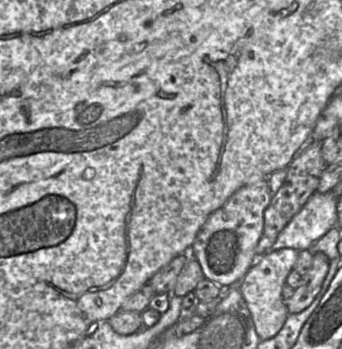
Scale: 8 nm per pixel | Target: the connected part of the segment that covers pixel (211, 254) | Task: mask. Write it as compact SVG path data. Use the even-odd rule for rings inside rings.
M260 179L241 187L208 217L189 252L189 256L200 264L206 279L222 289L237 285L243 279L256 262L256 248L264 228L264 212L273 196L268 180Z

